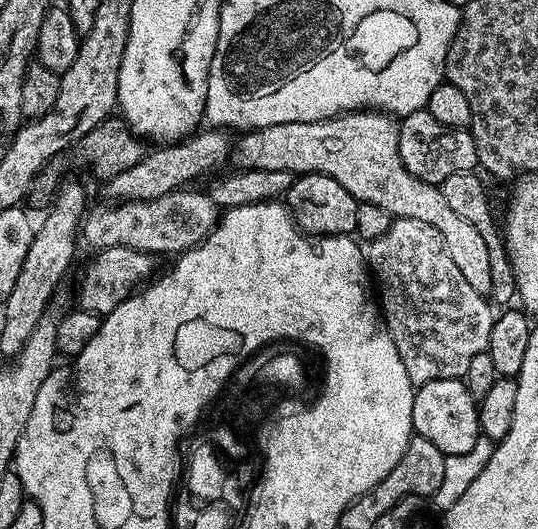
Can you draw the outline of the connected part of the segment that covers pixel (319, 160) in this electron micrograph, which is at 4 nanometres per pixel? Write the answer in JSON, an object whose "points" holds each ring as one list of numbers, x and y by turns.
{"points":[[352,110,350,114,339,114,335,118,326,118,316,122,294,122,293,124,273,124,269,128,249,130,238,139,233,150,233,162,238,169,256,170,257,168,270,168,270,170,289,172,296,176,301,174,320,174,333,176,341,188,348,190,358,202,377,204,377,208,385,208,392,219,412,218,425,220,425,224,433,224,437,232,447,245,449,256,453,256,453,264,457,264,461,276,465,276,468,284,473,284,477,292,484,296,490,295,493,279,491,275,491,261,489,260,489,247,481,232,469,224,469,220,457,216,453,208,445,200,442,189,425,180,417,180,409,168,405,168,405,160,401,160,401,144,399,143,399,122,392,115,381,110]]}

